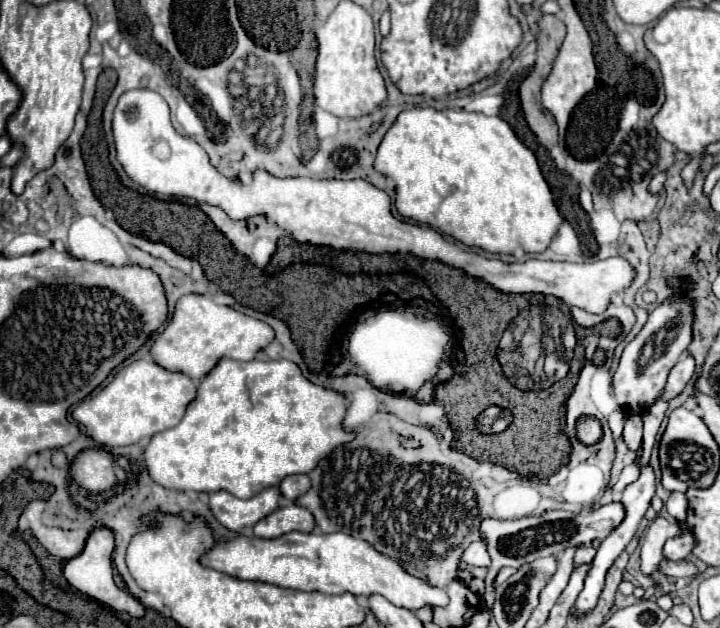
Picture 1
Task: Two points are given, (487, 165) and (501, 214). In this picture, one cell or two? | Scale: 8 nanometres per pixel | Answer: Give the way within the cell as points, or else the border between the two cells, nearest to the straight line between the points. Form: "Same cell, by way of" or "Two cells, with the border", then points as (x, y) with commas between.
Same cell, by way of (491, 190)

